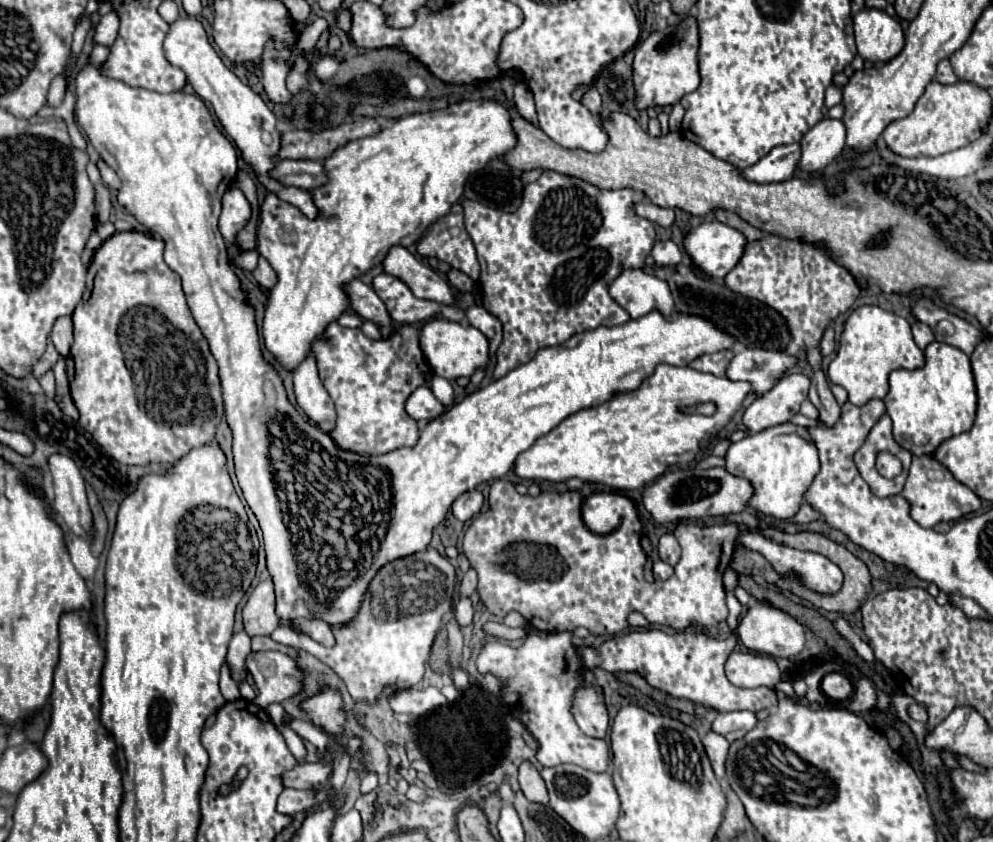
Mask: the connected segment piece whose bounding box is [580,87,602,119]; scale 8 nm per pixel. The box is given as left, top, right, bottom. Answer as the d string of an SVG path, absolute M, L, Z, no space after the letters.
M588 87L586 91L584 91L584 95L582 95L582 105L598 119L598 115L600 115L600 109L602 109L602 101L600 101L600 95L598 95L598 91L594 89L594 87Z

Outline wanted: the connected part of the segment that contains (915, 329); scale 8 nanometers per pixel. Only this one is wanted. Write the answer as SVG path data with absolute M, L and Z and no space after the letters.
M916 321L916 323L912 325L912 335L914 335L914 341L916 341L916 345L918 345L920 349L924 349L928 343L934 341L932 329L930 329L928 325L920 323L920 321Z

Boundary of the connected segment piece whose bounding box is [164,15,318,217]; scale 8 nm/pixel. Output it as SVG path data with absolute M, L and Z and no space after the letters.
M180 17L170 23L170 29L164 39L164 55L166 61L184 71L192 89L208 103L212 103L216 117L220 119L226 135L240 147L244 161L256 171L258 179L268 191L274 191L284 201L296 205L306 217L316 217L318 209L312 203L312 197L304 189L280 185L276 179L268 175L268 171L278 163L276 153L280 149L280 133L276 129L276 115L266 107L260 95L256 95L248 85L244 85L218 57L214 47L208 41L208 35L202 23L196 17Z

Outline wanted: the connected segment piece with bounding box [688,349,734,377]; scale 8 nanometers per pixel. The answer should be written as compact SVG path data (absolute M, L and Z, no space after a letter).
M726 349L726 351L702 355L702 357L694 359L688 367L696 369L696 371L702 371L702 373L716 375L716 377L724 377L724 371L726 371L726 367L728 367L728 363L730 363L732 357L734 357L734 351Z

